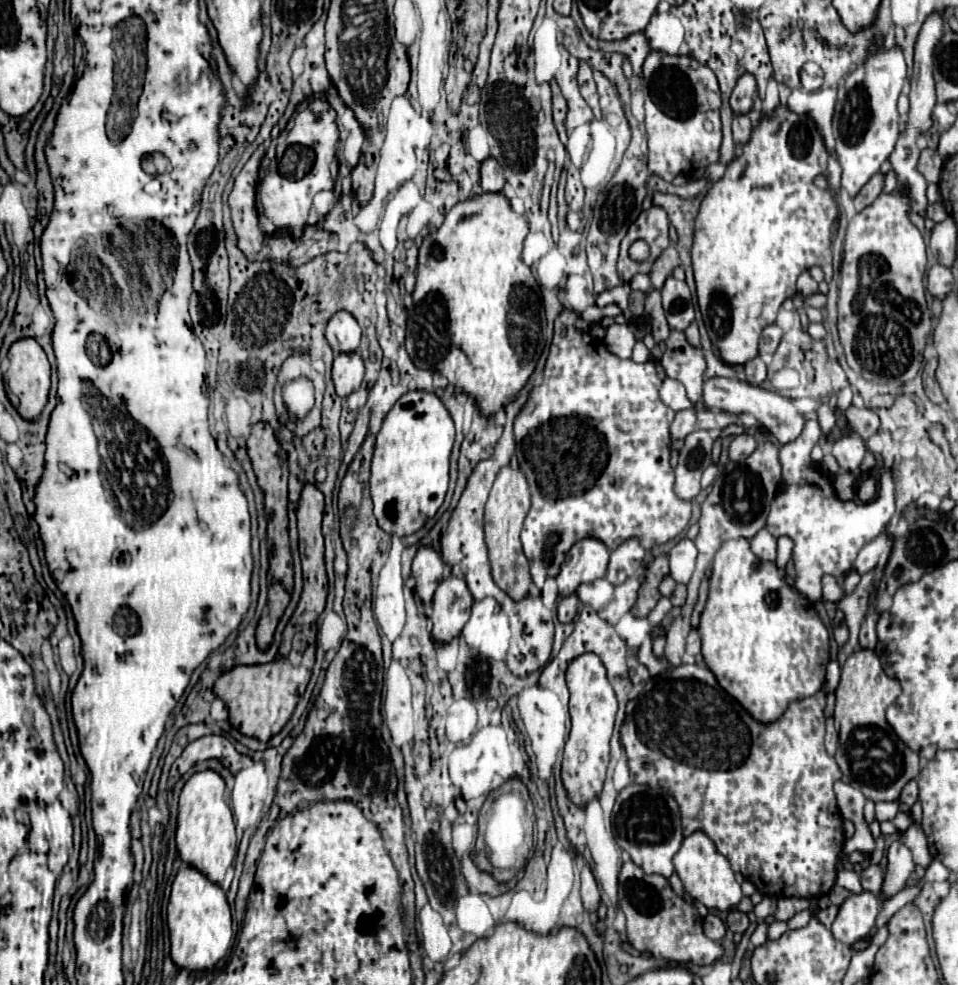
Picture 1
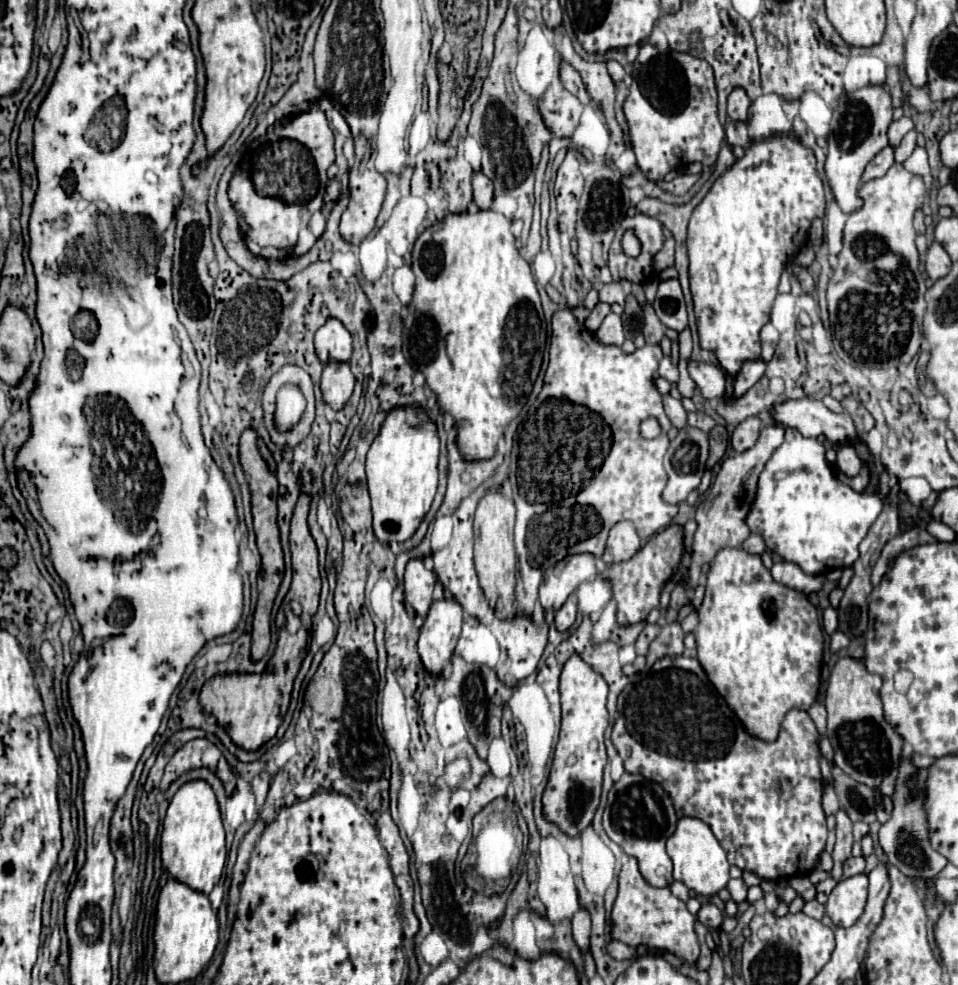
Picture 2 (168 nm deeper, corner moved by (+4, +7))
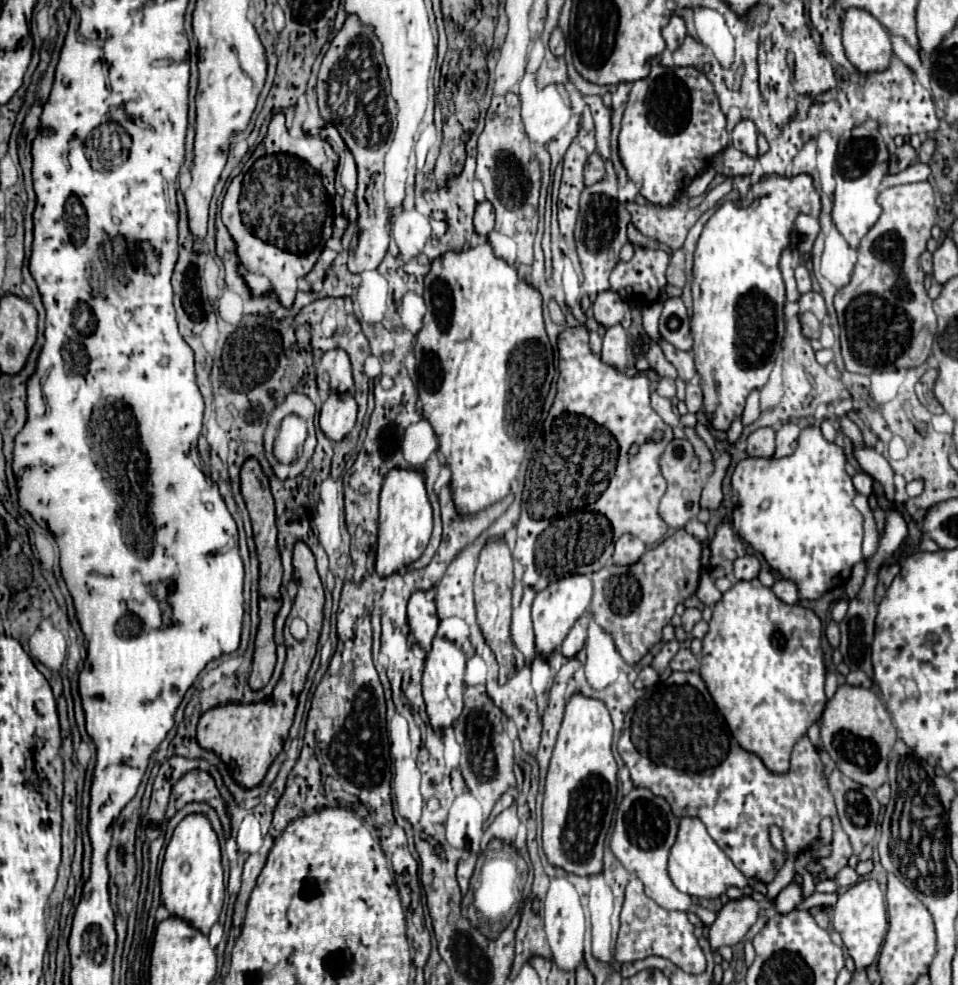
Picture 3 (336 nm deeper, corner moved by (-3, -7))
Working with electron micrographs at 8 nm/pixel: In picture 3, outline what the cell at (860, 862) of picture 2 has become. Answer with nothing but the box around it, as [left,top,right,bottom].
[836,866,860,890]

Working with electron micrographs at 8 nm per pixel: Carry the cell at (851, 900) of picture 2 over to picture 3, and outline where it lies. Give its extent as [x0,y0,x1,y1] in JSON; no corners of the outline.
[832,880,888,968]

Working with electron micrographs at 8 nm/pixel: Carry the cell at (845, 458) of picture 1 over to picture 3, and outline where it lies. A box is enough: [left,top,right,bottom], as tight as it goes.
[854,472,872,496]

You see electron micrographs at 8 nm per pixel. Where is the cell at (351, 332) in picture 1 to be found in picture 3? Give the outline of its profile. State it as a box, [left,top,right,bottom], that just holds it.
[318,348,354,392]

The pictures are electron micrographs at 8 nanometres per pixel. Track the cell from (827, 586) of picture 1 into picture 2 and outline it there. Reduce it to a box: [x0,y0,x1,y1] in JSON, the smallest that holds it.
[771,562,823,594]

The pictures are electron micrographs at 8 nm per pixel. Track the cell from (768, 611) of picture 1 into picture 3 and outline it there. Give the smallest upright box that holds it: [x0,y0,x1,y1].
[700,578,826,774]

